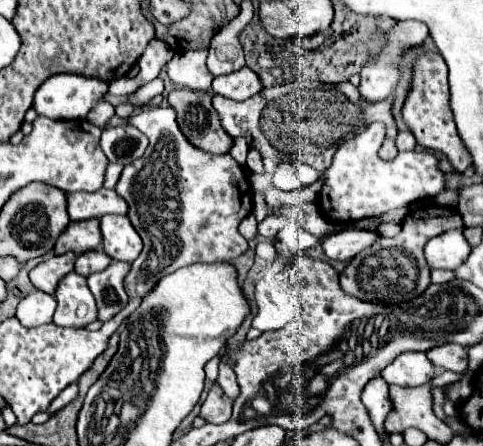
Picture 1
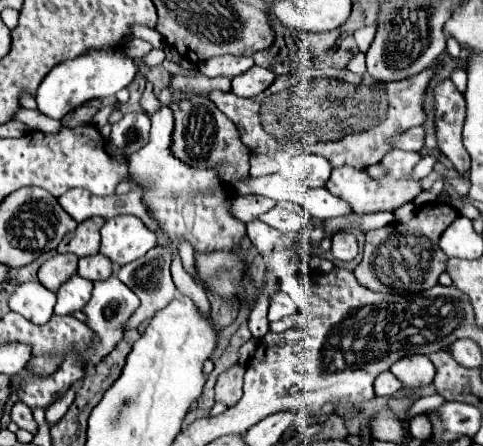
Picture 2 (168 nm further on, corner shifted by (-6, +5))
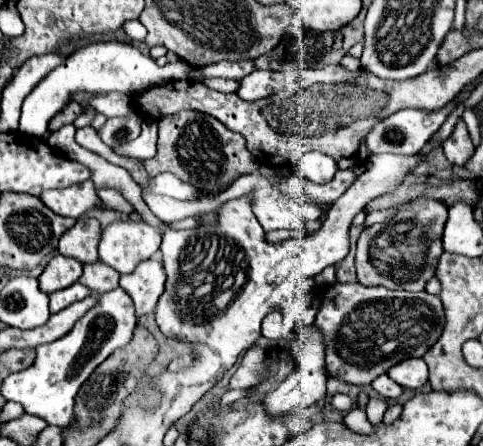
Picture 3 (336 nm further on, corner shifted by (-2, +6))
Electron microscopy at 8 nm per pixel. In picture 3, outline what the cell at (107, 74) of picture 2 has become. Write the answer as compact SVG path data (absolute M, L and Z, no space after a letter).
M107 40L107 42L91 42L83 48L77 48L67 56L67 60L49 72L23 100L23 112L19 122L19 132L41 138L47 132L49 120L67 106L73 92L89 92L89 94L105 94L105 92L123 92L123 94L139 94L155 84L165 84L169 80L187 78L189 66L185 62L175 62L167 66L157 66L153 58L141 54L135 44Z

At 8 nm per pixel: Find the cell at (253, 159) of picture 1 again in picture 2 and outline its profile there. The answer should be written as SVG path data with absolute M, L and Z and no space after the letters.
M251 153L251 177L265 177L271 173L275 173L273 161L267 155Z

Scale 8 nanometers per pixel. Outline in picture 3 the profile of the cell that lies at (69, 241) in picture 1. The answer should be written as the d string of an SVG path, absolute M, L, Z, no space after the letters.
M95 218L77 220L73 228L69 228L59 240L59 254L71 256L81 264L97 262L97 244L101 240L101 226Z

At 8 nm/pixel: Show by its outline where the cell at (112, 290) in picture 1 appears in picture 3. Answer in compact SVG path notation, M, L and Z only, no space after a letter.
M115 288L107 294L101 294L99 304L89 310L69 334L63 338L37 346L37 358L33 366L23 372L7 376L1 384L3 398L7 402L19 402L23 410L31 416L43 418L51 426L59 426L61 430L75 426L75 396L83 382L91 376L91 372L117 348L125 346L137 324L133 300L127 296L123 288Z

